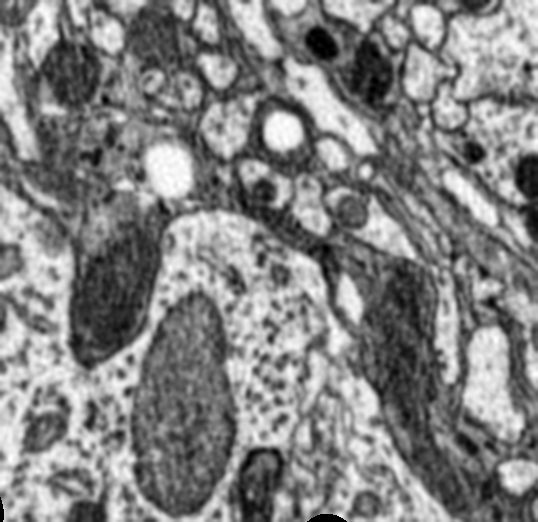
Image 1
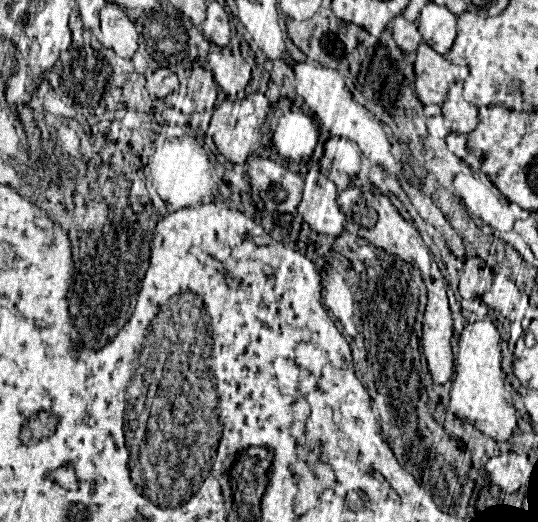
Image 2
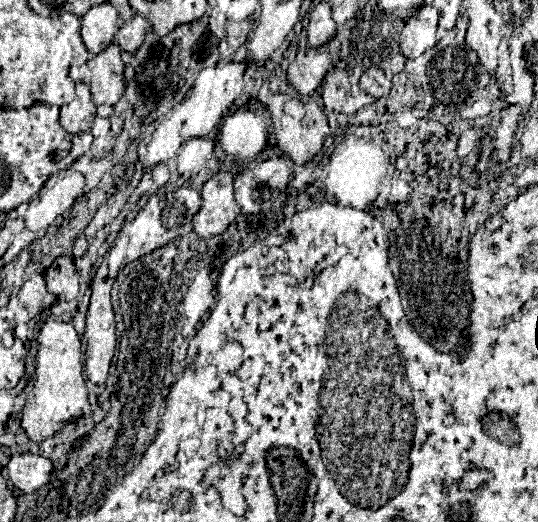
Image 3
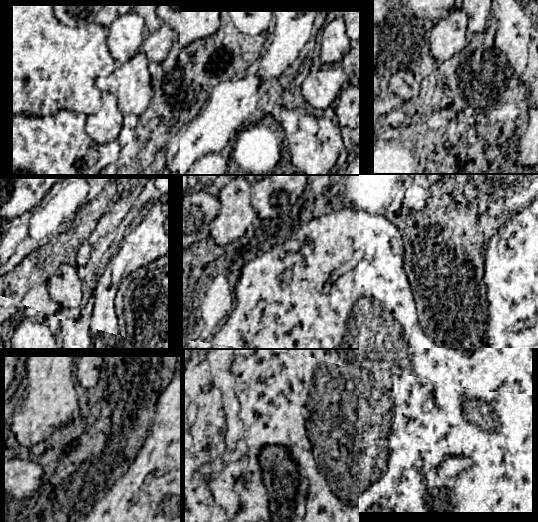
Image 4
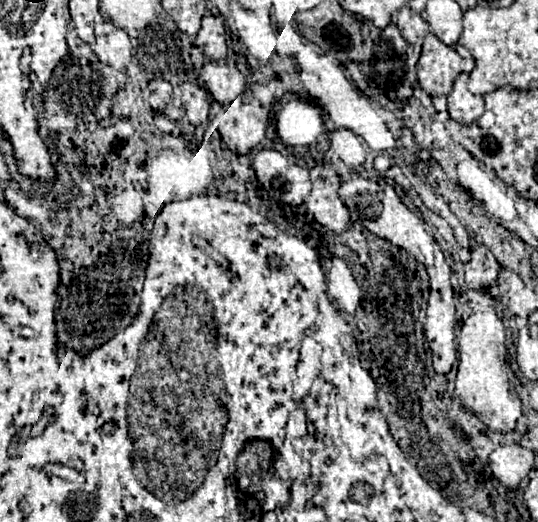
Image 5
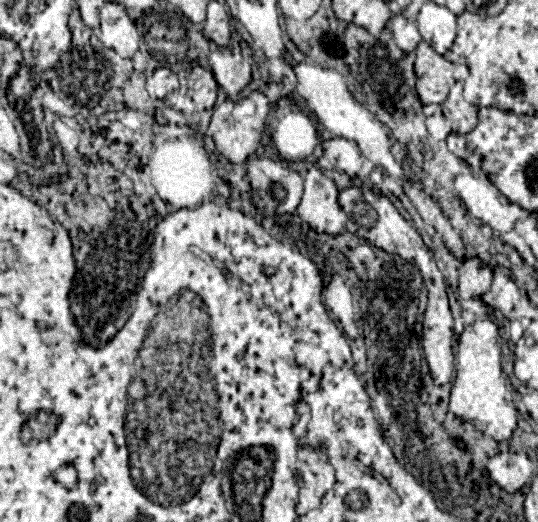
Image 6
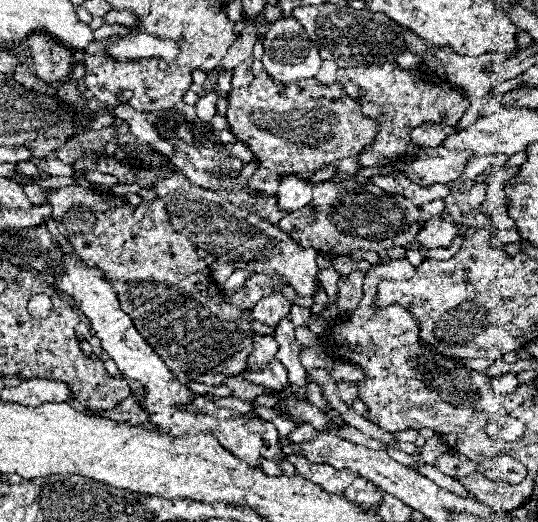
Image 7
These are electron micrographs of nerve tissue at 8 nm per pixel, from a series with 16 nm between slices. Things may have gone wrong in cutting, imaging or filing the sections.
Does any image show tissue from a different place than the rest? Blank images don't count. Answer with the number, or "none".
7

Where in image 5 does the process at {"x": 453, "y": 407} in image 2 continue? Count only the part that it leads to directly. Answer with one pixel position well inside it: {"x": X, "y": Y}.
{"x": 481, "y": 387}

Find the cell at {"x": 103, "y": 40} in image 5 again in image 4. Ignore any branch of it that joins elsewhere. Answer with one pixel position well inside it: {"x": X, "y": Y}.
{"x": 448, "y": 36}

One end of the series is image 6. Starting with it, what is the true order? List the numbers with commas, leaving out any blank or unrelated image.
6, 2, 3, 4, 1, 5

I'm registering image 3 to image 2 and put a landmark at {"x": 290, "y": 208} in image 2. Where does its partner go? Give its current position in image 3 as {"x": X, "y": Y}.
{"x": 247, "y": 208}

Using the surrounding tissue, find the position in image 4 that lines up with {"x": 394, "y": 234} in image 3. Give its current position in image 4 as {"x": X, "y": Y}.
{"x": 408, "y": 239}

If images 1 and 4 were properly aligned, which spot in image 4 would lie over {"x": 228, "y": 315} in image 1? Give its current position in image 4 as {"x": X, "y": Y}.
{"x": 337, "y": 317}

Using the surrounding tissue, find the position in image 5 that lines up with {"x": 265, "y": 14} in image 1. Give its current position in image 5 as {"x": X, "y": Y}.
{"x": 271, "y": 27}

